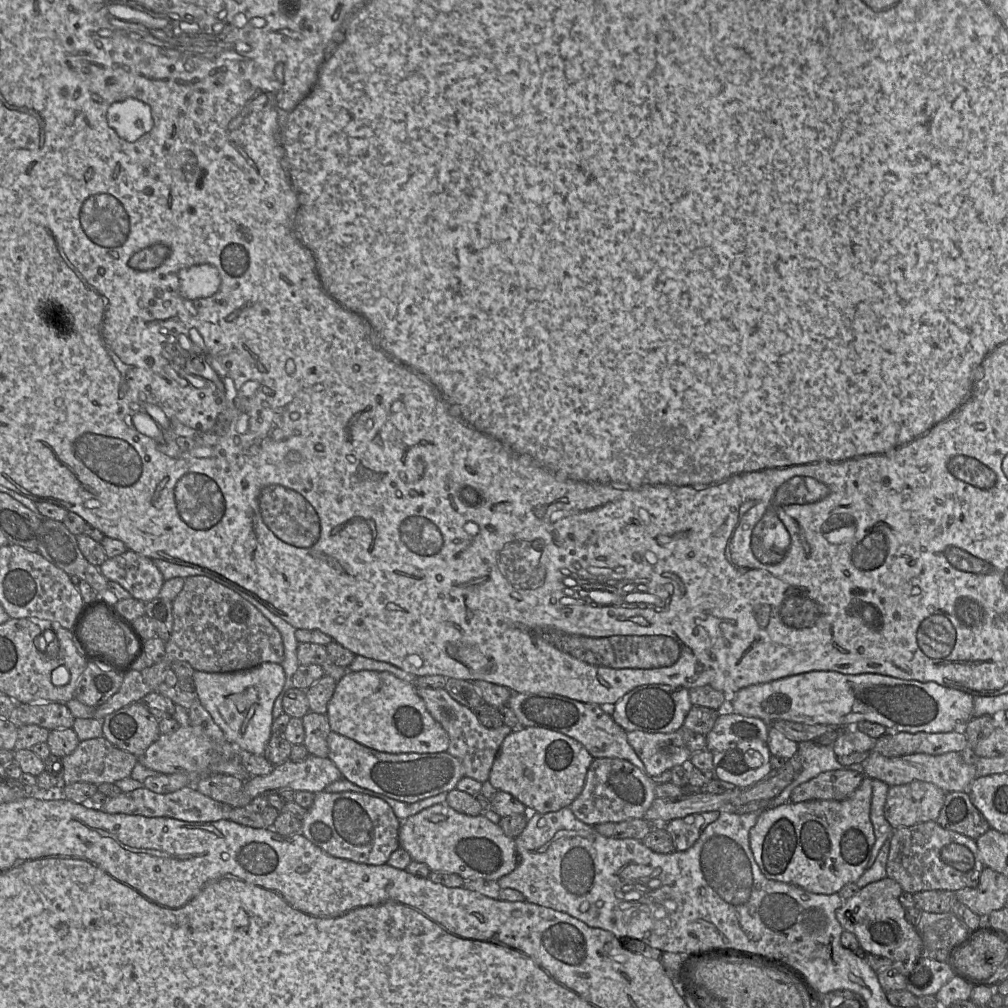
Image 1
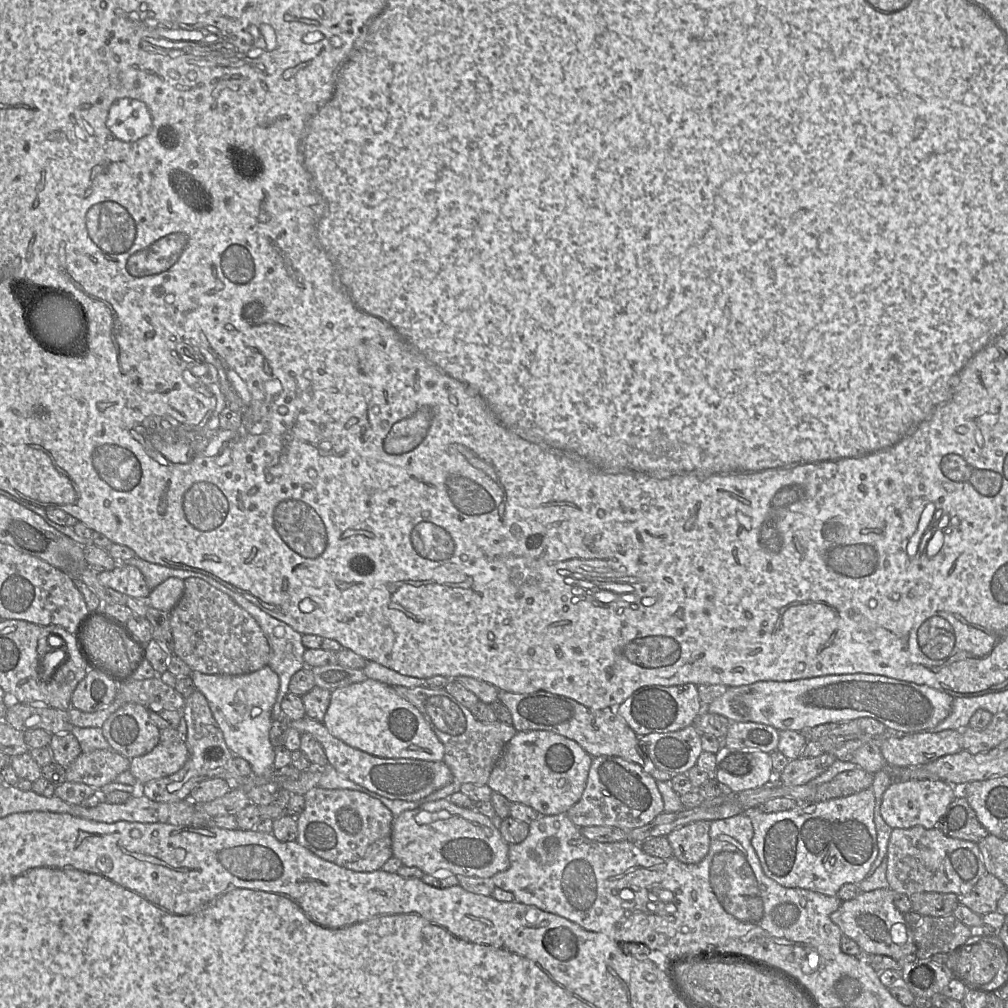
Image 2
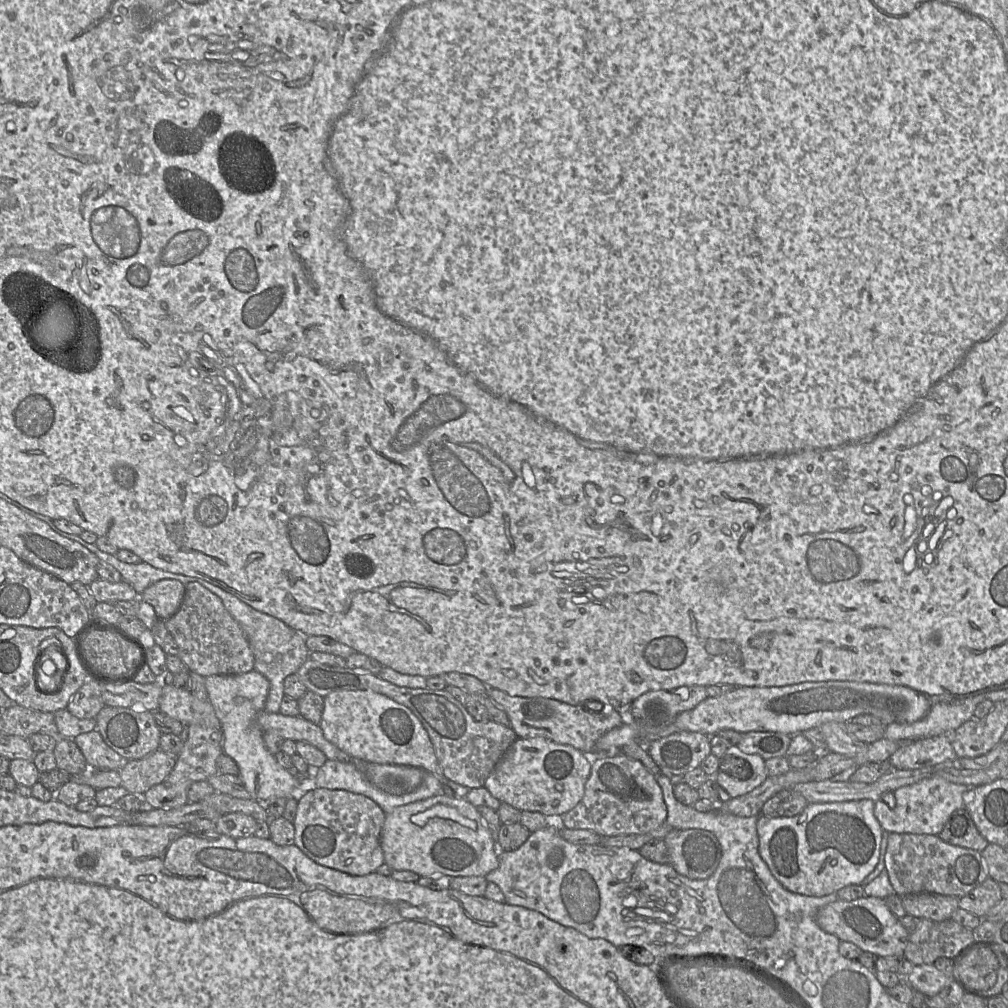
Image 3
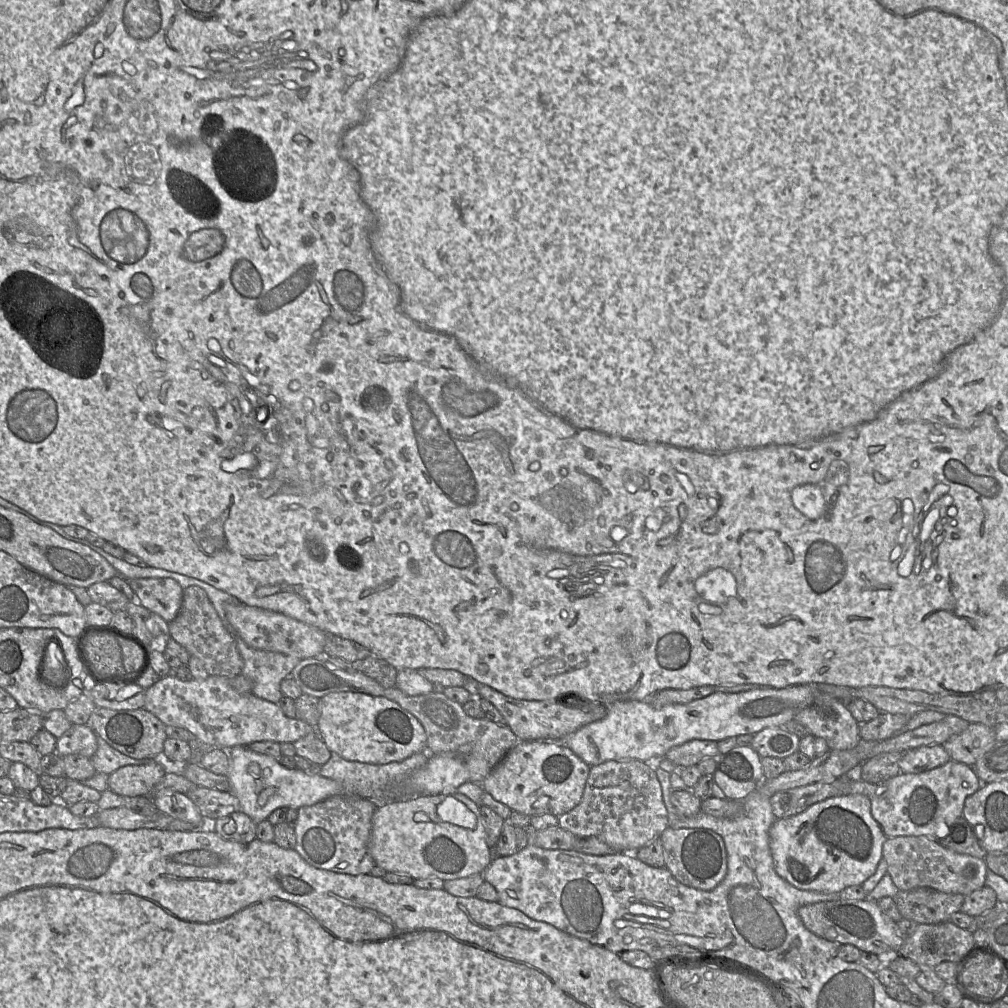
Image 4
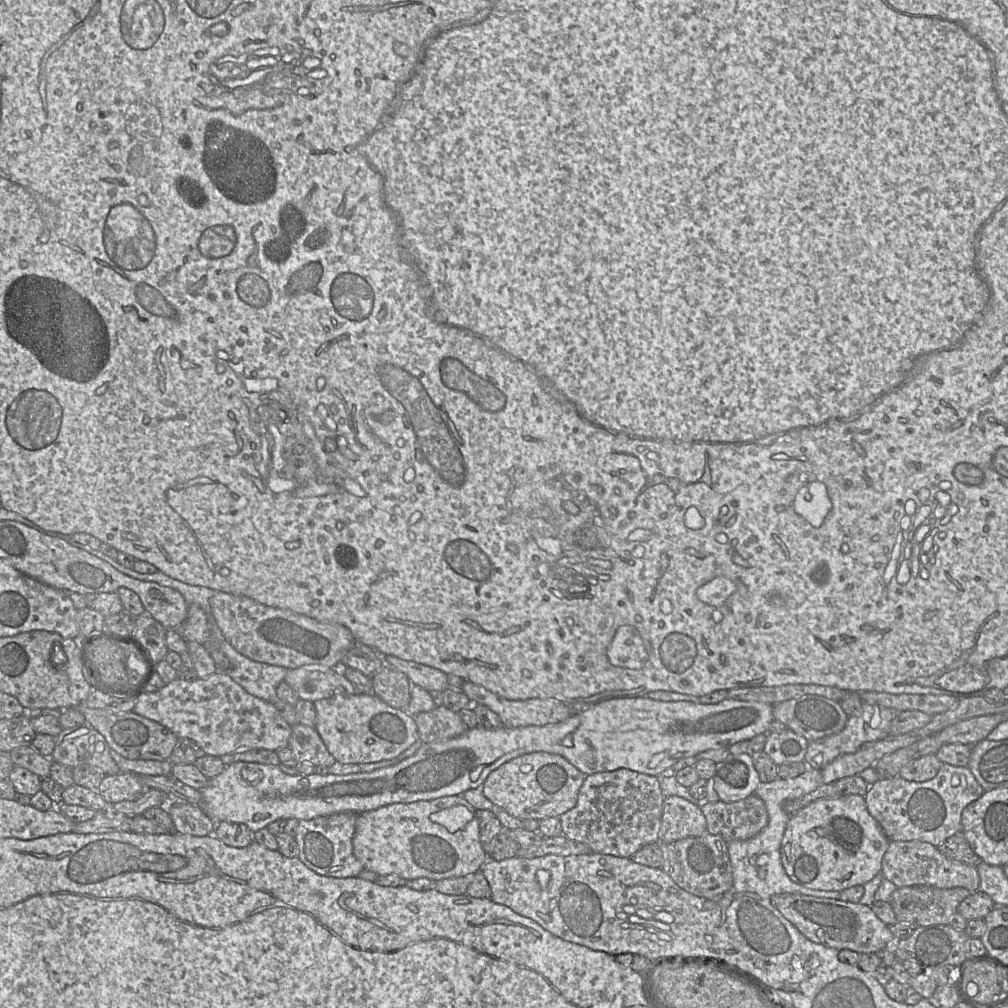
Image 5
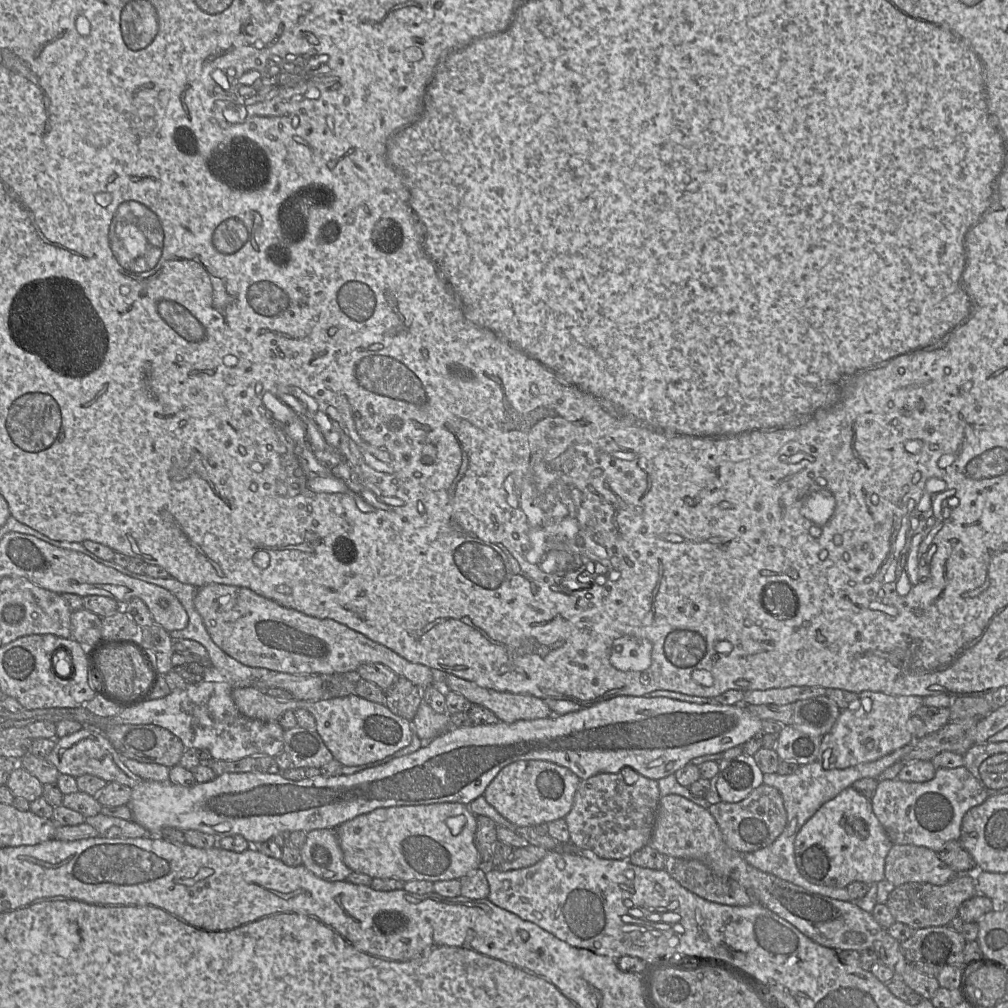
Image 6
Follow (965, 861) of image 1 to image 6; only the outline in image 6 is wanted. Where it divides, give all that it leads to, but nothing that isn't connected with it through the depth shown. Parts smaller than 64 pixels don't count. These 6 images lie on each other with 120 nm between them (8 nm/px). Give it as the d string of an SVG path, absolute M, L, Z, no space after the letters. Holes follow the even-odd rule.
M893 844L885 859L885 879L895 887L908 883L944 885L957 873L929 848Z

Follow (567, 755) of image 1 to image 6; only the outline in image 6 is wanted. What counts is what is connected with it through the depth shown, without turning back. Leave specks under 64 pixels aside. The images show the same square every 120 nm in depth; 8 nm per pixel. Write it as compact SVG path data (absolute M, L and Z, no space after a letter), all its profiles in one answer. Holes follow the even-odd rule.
M518 760L500 770L486 788L486 801L512 824L533 827L564 819L572 809L580 779L570 769L545 760Z

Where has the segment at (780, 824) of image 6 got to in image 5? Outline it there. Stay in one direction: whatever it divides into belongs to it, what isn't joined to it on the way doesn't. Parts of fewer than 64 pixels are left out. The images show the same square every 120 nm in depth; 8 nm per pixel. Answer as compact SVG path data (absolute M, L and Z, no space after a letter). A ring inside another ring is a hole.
M755 793L736 802L721 800L701 806L706 819L707 833L721 836L726 842L748 840L768 824L764 801Z

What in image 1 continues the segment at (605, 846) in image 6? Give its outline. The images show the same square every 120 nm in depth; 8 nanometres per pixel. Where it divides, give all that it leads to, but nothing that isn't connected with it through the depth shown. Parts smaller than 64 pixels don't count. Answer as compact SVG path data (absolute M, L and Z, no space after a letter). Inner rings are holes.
M593 759L588 768L580 795L569 805L574 816L581 822L597 826L607 822L644 819L644 815L656 798L652 777L624 759Z

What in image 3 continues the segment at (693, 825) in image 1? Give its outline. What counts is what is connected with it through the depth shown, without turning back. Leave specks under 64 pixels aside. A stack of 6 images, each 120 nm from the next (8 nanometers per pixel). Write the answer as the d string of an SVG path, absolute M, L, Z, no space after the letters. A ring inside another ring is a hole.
M702 829L671 830L663 839L670 855L670 865L681 875L693 880L709 878L718 867L721 846L717 838Z

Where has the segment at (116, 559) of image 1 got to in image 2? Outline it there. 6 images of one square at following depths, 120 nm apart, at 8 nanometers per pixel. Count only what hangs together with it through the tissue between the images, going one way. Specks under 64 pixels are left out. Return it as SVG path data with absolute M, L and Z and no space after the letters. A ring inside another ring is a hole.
M117 565L113 570L97 574L98 581L129 597L147 599L151 589L140 570L133 565Z

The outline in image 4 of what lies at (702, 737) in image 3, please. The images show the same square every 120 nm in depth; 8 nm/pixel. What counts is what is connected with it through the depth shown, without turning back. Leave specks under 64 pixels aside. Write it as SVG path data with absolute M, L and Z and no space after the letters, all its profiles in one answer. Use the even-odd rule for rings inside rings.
M690 740L671 748L665 759L678 769L697 765L704 758L716 758L720 755L717 742L710 740Z

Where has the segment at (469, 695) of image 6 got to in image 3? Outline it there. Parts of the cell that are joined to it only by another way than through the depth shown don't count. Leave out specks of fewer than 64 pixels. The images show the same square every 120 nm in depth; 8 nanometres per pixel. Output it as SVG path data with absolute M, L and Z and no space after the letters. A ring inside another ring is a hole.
M488 688L488 696L508 715L510 727L518 738L544 737L558 744L571 745L584 754L593 754L598 739L606 732L623 724L623 717L617 709L601 709L594 712L587 705L574 706L555 699L510 696L507 693Z

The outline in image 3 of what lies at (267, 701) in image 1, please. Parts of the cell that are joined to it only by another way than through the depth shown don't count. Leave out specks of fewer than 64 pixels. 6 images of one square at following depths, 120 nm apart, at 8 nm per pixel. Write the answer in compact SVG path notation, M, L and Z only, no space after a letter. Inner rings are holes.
M252 670L238 675L212 675L205 678L205 688L215 713L221 723L223 733L223 752L231 757L239 768L238 776L242 779L252 799L265 803L271 798L292 798L302 791L299 780L288 770L279 765L275 756L266 748L263 731L258 724L258 716L265 711L265 704L270 689L268 679Z

